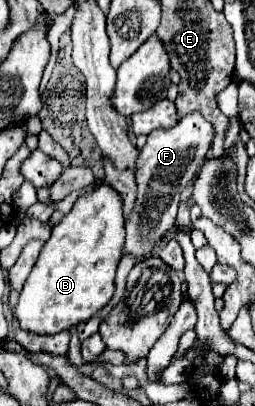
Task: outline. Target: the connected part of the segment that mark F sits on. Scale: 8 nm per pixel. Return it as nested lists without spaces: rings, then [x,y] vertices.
[[[187,114],[179,124],[169,130],[155,130],[147,136],[147,144],[137,156],[137,198],[135,206],[125,218],[125,246],[123,254],[131,254],[137,262],[143,262],[153,256],[153,248],[175,224],[179,194],[189,180],[195,178],[195,172],[203,158],[209,152],[209,142],[213,140],[213,126],[201,118],[201,114]]]

